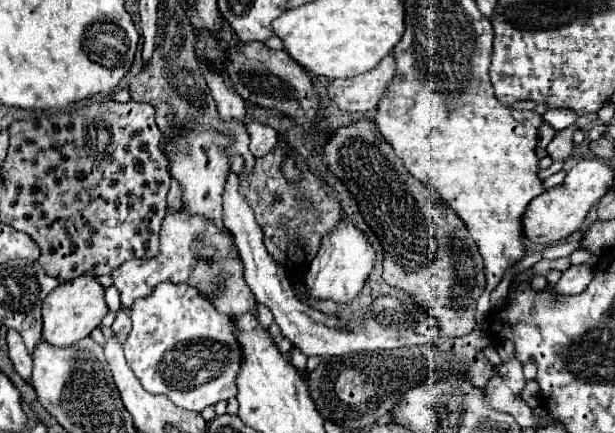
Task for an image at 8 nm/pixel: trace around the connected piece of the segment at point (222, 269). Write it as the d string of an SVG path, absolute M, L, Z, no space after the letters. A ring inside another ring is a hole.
M181 209L177 213L165 215L159 241L161 241L161 253L155 259L133 259L123 263L111 273L113 285L121 293L121 305L127 305L127 309L131 309L133 301L137 297L147 297L157 283L175 281L175 283L189 283L197 287L225 315L241 315L245 311L255 311L257 303L243 279L243 263L237 251L233 249L231 239L225 235L225 231L219 231L213 223L207 223L201 217L189 217ZM195 239L203 239L203 243L213 245L217 249L217 259L209 263L203 259L197 259L191 247Z

